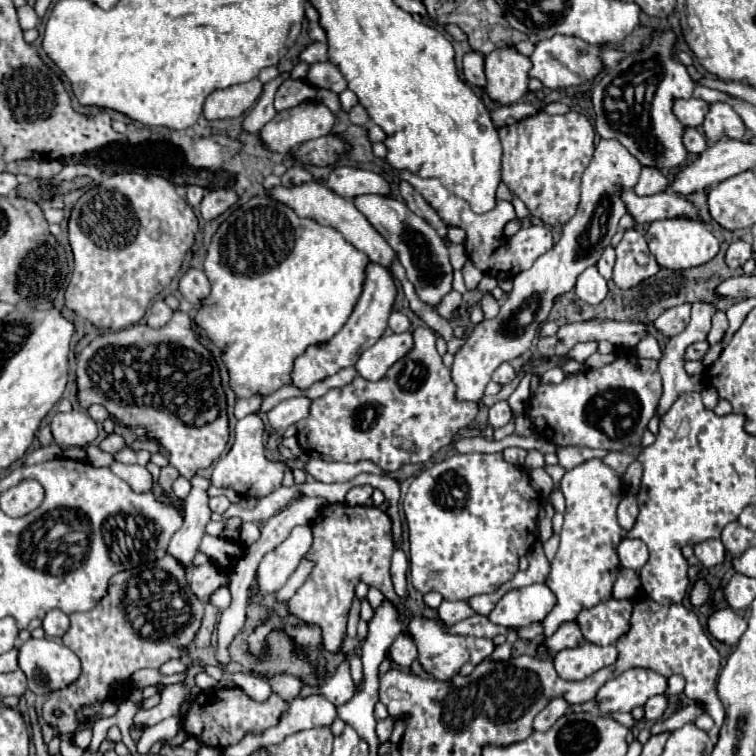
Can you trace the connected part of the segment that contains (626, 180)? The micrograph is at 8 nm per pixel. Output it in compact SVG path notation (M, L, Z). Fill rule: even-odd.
M601 139L597 143L593 159L583 173L579 209L563 227L559 243L553 245L553 249L549 249L545 255L541 255L531 269L521 271L513 277L513 291L507 301L501 303L499 315L495 319L475 325L465 345L455 355L451 377L457 385L457 399L479 401L487 383L491 381L491 373L503 361L511 361L531 347L531 341L539 331L537 327L547 321L553 299L561 293L571 291L575 287L577 275L583 273L587 267L595 265L603 249L611 243L619 219L627 213L621 193L623 189L633 189L639 181L639 175L641 163L617 139Z

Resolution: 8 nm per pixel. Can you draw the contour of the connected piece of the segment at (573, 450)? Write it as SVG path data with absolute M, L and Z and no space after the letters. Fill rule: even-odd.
M557 445L559 465L565 467L567 471L593 459L593 457L603 459L603 455L607 455L605 449L589 449L589 447L579 447L579 445Z

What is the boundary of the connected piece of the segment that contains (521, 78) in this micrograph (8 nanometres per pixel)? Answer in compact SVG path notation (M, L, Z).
M515 47L495 49L485 57L487 93L501 105L517 103L527 93L531 59Z

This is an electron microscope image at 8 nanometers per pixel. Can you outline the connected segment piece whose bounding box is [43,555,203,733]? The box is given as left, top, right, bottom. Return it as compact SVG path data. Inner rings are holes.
M165 555L163 559L157 559L149 565L135 567L135 569L113 575L109 581L109 593L99 601L99 605L87 613L71 613L69 619L71 619L71 627L61 639L71 651L77 653L77 657L81 659L83 671L75 683L71 683L65 689L53 691L47 703L43 705L45 721L51 723L61 733L75 731L75 725L77 725L75 711L81 705L107 699L109 695L115 695L115 693L129 693L127 681L133 671L143 669L143 667L159 669L165 661L181 657L181 651L193 641L195 633L201 627L203 603L189 589L185 569L179 565L179 561L173 559L171 555ZM55 711L61 711L61 715L57 717Z

